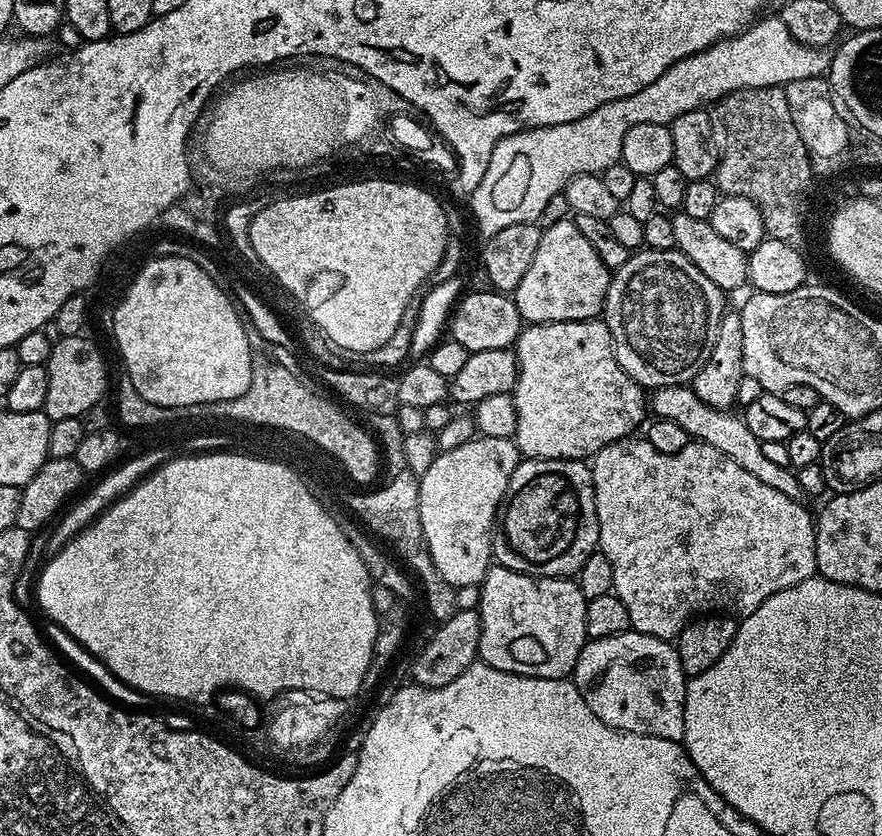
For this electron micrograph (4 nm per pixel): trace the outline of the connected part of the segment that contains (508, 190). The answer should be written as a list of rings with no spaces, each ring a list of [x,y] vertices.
[[[772,14],[749,24],[737,36],[719,40],[706,50],[674,62],[662,78],[654,78],[650,86],[642,86],[642,90],[630,94],[630,98],[606,102],[574,122],[526,128],[503,136],[498,146],[494,146],[494,154],[490,154],[482,182],[478,182],[470,194],[472,216],[480,227],[481,237],[498,234],[498,230],[506,230],[506,226],[539,221],[550,198],[561,195],[565,184],[575,176],[583,172],[602,174],[610,166],[621,163],[622,142],[630,126],[642,122],[671,125],[674,118],[687,112],[699,112],[708,106],[704,104],[719,102],[734,90],[774,88],[798,82],[798,78],[824,76],[829,63],[830,56],[824,48],[799,44],[794,34],[786,30],[786,22]]]

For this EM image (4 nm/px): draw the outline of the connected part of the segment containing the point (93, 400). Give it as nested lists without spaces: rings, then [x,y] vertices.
[[[87,335],[60,336],[52,345],[52,353],[47,362],[48,385],[46,386],[46,402],[43,412],[48,419],[61,420],[62,418],[83,418],[96,404],[101,403],[105,398],[104,391],[108,388],[108,368],[104,365],[104,356],[87,340]]]

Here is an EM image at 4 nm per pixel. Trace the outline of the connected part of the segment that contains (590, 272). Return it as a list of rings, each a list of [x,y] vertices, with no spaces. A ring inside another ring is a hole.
[[[571,219],[554,222],[554,226],[541,231],[534,262],[530,262],[530,270],[526,270],[522,282],[518,282],[516,287],[514,299],[520,311],[520,319],[528,324],[597,319],[604,311],[604,299],[608,293],[609,279],[609,268],[604,265],[602,258],[598,258],[598,254],[594,254],[594,246],[590,246],[590,242],[578,230],[578,226]]]

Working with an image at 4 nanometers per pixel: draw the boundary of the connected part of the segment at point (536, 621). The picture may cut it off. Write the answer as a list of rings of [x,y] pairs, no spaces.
[[[493,566],[480,585],[480,655],[494,670],[513,672],[519,676],[537,676],[563,680],[575,669],[578,654],[588,640],[586,634],[587,598],[575,579],[563,576],[531,576],[509,568]]]

